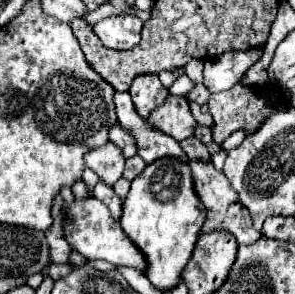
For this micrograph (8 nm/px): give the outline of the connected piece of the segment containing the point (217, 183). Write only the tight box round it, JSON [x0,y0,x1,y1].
[190,159,262,245]

